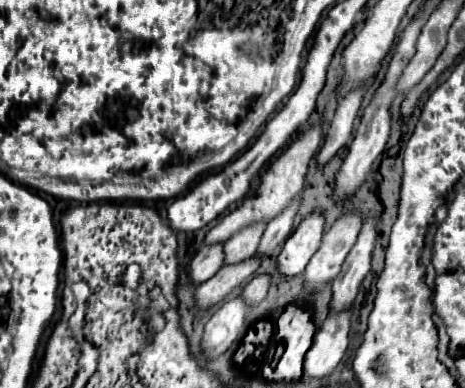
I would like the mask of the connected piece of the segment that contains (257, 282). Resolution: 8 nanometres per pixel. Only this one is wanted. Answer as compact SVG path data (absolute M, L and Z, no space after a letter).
M257 275L245 285L241 295L243 299L249 299L249 307L255 307L265 299L267 289L269 289L269 275Z

